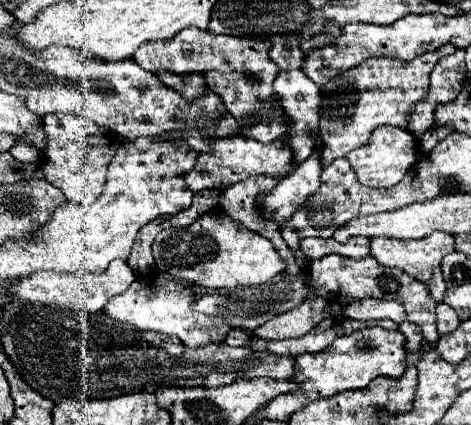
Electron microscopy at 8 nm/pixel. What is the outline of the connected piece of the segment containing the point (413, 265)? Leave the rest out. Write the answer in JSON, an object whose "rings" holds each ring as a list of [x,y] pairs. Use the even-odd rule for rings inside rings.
{"rings":[[[434,231],[432,235],[428,235],[424,239],[418,239],[418,241],[402,241],[402,239],[390,239],[390,237],[376,237],[376,239],[370,241],[370,251],[372,251],[372,255],[376,255],[376,261],[380,265],[402,269],[408,275],[420,279],[422,283],[428,283],[428,289],[430,289],[432,297],[438,303],[444,299],[446,283],[442,279],[440,261],[444,259],[444,255],[454,251],[454,237],[448,235],[446,231]]]}

